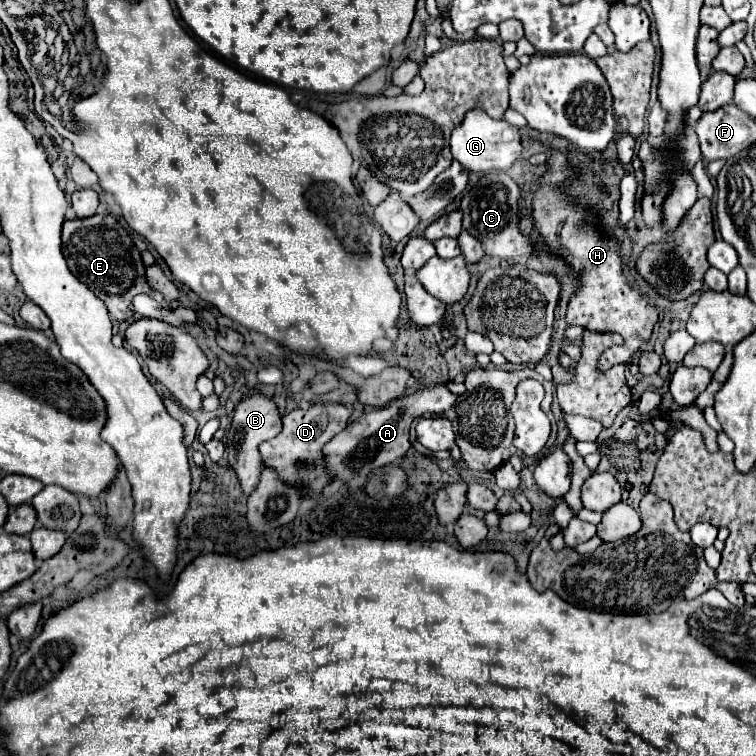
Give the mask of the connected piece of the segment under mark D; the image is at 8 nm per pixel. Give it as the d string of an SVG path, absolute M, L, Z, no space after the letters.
M311 405L309 409L295 409L289 415L283 417L283 431L273 437L271 441L265 441L259 445L263 465L273 467L281 479L293 481L293 483L307 483L303 495L305 497L319 497L323 485L329 485L329 475L323 469L321 457L323 457L323 445L333 439L339 431L345 429L347 419L351 417L351 409L345 405Z

